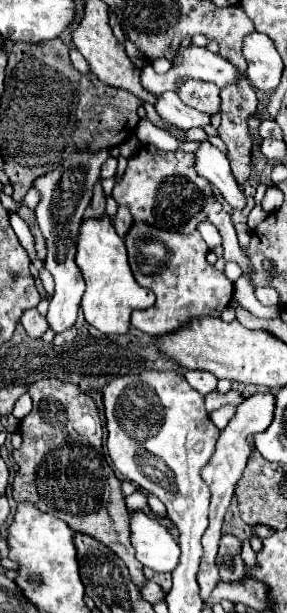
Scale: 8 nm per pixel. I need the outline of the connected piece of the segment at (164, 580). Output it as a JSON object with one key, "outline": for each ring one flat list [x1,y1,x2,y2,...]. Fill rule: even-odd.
{"outline":[[143,569,145,571,145,577,147,579,151,579,151,581,155,581,155,583,159,583,161,585,161,589,163,589,163,593,167,593,172,587,172,575,169,573,153,573,151,569]]}

